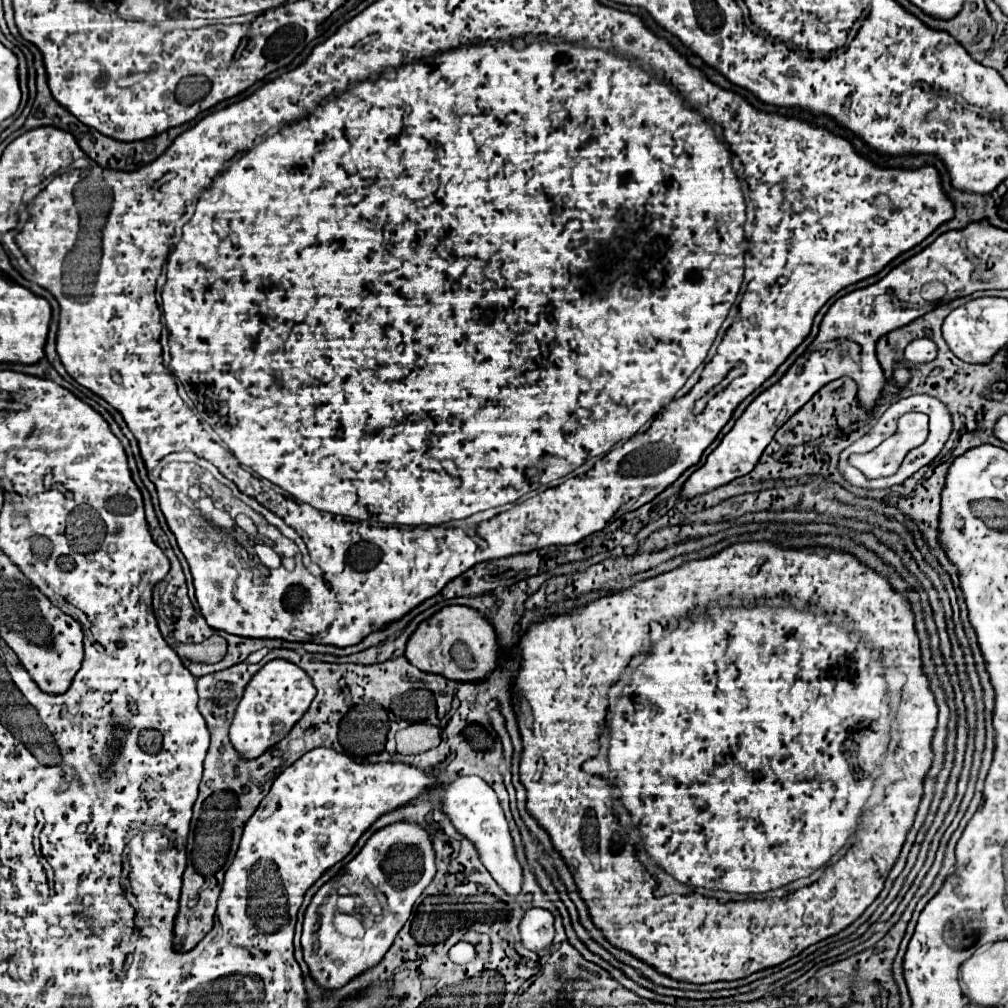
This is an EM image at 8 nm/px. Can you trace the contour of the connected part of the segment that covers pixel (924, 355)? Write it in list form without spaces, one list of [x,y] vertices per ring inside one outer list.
[[[928,338],[914,340],[906,346],[906,360],[910,364],[922,364],[922,362],[930,362],[934,358],[936,358],[936,344]]]

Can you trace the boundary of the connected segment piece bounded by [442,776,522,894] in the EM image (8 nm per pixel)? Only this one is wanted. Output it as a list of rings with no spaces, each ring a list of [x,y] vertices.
[[[462,776],[446,788],[446,796],[442,798],[442,802],[444,802],[442,810],[448,814],[448,818],[456,826],[456,830],[462,832],[464,836],[468,836],[476,844],[476,848],[480,852],[480,860],[488,868],[492,878],[508,894],[518,894],[520,886],[522,886],[522,866],[516,858],[514,840],[510,836],[504,812],[500,808],[500,802],[498,802],[494,790],[478,776]]]

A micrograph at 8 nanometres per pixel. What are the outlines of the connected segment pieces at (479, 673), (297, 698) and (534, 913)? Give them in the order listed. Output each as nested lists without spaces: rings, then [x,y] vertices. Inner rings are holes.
[[[444,606],[434,616],[420,622],[406,644],[406,658],[410,664],[414,664],[416,668],[424,672],[442,674],[452,680],[474,682],[474,680],[484,678],[484,674],[490,674],[496,668],[498,656],[500,656],[500,646],[498,646],[492,624],[482,614],[478,614],[474,608],[468,608],[468,606]],[[454,642],[464,642],[466,646],[470,646],[470,652],[474,656],[472,670],[464,670],[452,660],[450,648],[454,646]]]
[[[272,660],[254,674],[234,714],[230,726],[230,742],[242,758],[257,758],[266,750],[274,748],[280,738],[285,738],[300,716],[308,710],[316,688],[308,674],[288,660]]]
[[[532,907],[520,922],[520,936],[526,950],[540,952],[552,944],[555,936],[555,919],[545,909]]]

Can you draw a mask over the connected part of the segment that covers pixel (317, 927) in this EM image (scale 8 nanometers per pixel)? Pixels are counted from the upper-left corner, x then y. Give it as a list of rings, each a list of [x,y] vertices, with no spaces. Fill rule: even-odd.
[[[402,820],[388,824],[374,832],[364,848],[358,852],[358,856],[348,862],[346,868],[360,868],[360,876],[372,880],[376,884],[376,890],[386,896],[386,904],[380,908],[382,920],[376,922],[372,928],[366,930],[364,938],[346,938],[338,934],[332,926],[330,916],[326,918],[326,912],[318,910],[306,910],[306,920],[308,928],[302,932],[302,950],[304,950],[304,960],[310,968],[312,978],[328,990],[344,986],[350,978],[356,974],[368,970],[370,966],[378,964],[386,950],[392,946],[396,934],[404,926],[404,922],[410,916],[410,910],[416,902],[416,898],[422,894],[422,890],[434,880],[436,876],[436,852],[430,840],[430,834],[424,826],[418,822]]]

